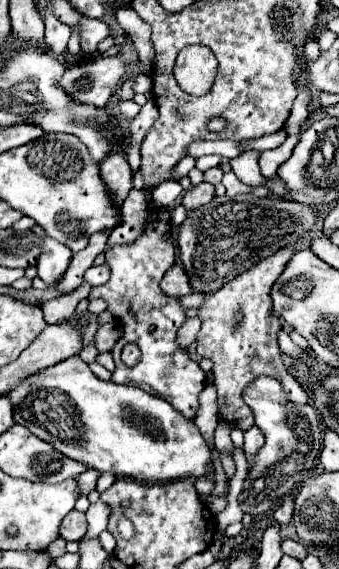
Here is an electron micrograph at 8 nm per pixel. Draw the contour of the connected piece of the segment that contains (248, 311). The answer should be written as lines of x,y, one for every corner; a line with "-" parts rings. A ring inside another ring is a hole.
296,242
280,248
276,254
256,262
250,270
236,276
232,282
224,284
218,292
206,298
206,304
200,306
202,328
198,332
198,354
202,358
210,358
214,362
214,386
218,390
218,416
222,420
230,420
232,428
248,430
254,426
254,414
242,400
244,388
256,380
258,376
278,378
284,386
288,400
294,404
306,404
308,394
298,384
296,378
288,374
288,368
282,362
282,352
278,348
278,332
282,330
280,318
272,312
270,290
288,260
296,252
-
240,314
240,318
238,318

